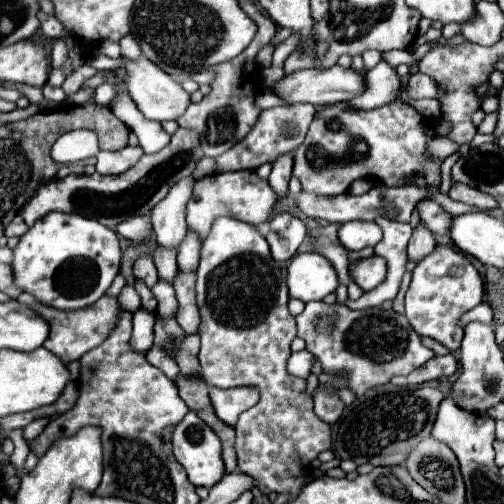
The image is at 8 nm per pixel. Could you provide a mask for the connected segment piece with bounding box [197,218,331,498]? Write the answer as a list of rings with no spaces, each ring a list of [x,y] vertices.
[[[219,218],[215,220],[215,224],[211,226],[211,232],[209,236],[205,238],[203,246],[201,246],[201,262],[199,262],[199,268],[197,268],[197,306],[199,306],[199,312],[201,312],[201,326],[199,326],[199,336],[201,336],[201,352],[199,352],[199,362],[201,362],[201,368],[203,368],[203,378],[209,386],[257,386],[259,392],[261,392],[261,398],[259,402],[253,406],[253,408],[243,412],[239,416],[239,422],[235,424],[235,432],[237,432],[237,442],[235,442],[235,450],[237,450],[237,460],[239,460],[239,472],[247,474],[253,478],[255,482],[255,488],[259,488],[263,494],[271,494],[271,492],[277,492],[277,494],[289,494],[291,498],[297,498],[297,494],[301,492],[301,488],[305,486],[305,480],[307,476],[311,474],[311,462],[323,452],[323,450],[329,450],[331,448],[331,426],[323,420],[319,420],[315,414],[313,414],[313,400],[311,400],[311,394],[305,394],[305,380],[303,378],[295,378],[287,372],[287,358],[291,356],[291,340],[297,336],[297,328],[295,328],[295,318],[289,314],[287,310],[287,302],[289,302],[289,296],[287,296],[287,282],[277,266],[277,262],[271,258],[271,252],[269,252],[269,244],[267,240],[259,234],[259,230],[247,222],[241,222],[241,220],[235,220],[235,218]]]

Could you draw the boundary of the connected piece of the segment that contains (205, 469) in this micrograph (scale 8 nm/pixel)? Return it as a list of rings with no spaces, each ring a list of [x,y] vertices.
[[[189,412],[173,430],[173,454],[175,460],[187,470],[187,478],[193,486],[215,486],[225,476],[225,464],[223,464],[223,446],[217,434],[199,418],[195,412]]]

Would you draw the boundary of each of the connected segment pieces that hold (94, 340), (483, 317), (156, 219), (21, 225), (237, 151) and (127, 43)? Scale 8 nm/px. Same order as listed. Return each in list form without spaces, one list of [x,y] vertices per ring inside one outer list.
[[[23,292],[17,300],[47,320],[49,336],[43,342],[43,348],[47,348],[55,356],[79,356],[81,358],[85,352],[97,348],[109,336],[111,324],[115,324],[115,312],[121,312],[117,298],[111,298],[111,296],[103,296],[99,302],[91,304],[87,308],[79,308],[79,310],[57,310],[57,308],[45,306],[39,300],[35,300],[33,296],[29,296],[27,292]]]
[[[479,304],[479,306],[475,306],[471,312],[465,312],[465,314],[463,314],[461,326],[465,326],[465,324],[471,322],[471,320],[479,320],[479,322],[491,324],[491,322],[493,322],[493,314],[487,314],[487,304]]]
[[[189,176],[187,180],[179,180],[175,188],[151,210],[151,222],[155,230],[157,244],[167,250],[177,250],[187,234],[185,224],[185,204],[191,196],[195,180]]]
[[[17,214],[13,220],[11,220],[11,224],[7,226],[7,230],[5,230],[5,236],[23,236],[25,232],[27,232],[27,224],[25,224],[25,220]]]
[[[295,104],[295,106],[281,106],[263,110],[255,128],[239,142],[231,152],[217,156],[217,172],[237,172],[237,170],[255,170],[265,162],[273,162],[275,156],[283,152],[291,152],[299,148],[305,140],[309,124],[313,120],[315,106],[313,104]]]
[[[125,36],[119,44],[121,44],[121,56],[123,58],[137,60],[141,56],[141,48],[139,48],[139,44],[135,44],[135,40],[131,36]]]

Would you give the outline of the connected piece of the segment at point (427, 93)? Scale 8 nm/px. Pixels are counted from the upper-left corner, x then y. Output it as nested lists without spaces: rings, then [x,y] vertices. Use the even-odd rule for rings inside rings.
[[[417,72],[417,74],[411,74],[409,82],[407,82],[407,92],[413,100],[419,100],[419,98],[439,98],[443,96],[443,90],[439,90],[439,84],[423,74],[423,72]]]

